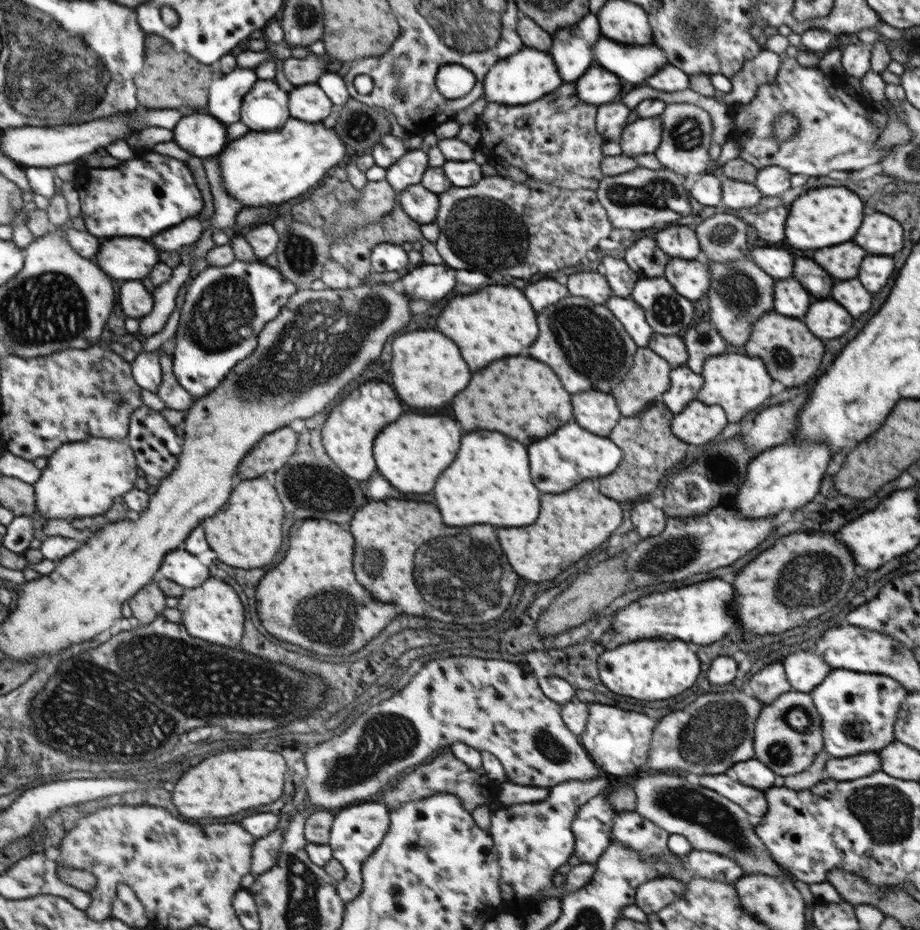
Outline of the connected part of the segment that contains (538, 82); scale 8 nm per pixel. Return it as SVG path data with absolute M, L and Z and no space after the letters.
M523 46L510 58L503 58L496 62L486 73L484 94L488 103L498 103L506 106L525 105L542 98L548 92L562 86L562 78L554 66L552 56L547 52Z

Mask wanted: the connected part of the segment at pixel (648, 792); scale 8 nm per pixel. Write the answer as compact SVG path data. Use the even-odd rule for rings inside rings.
M665 772L651 773L644 778L638 776L630 783L637 796L635 811L669 834L682 834L692 843L693 849L730 855L740 863L744 875L765 874L789 880L755 833L755 821L739 804L704 788L694 779Z

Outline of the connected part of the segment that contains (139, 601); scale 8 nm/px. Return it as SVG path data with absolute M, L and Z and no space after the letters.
M152 583L131 597L129 606L140 624L148 625L164 613L167 608L166 597L158 583Z

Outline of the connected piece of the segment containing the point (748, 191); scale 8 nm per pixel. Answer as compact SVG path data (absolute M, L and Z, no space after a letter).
M722 178L722 206L730 206L736 210L748 210L760 206L762 194L754 183L742 182L731 178Z

